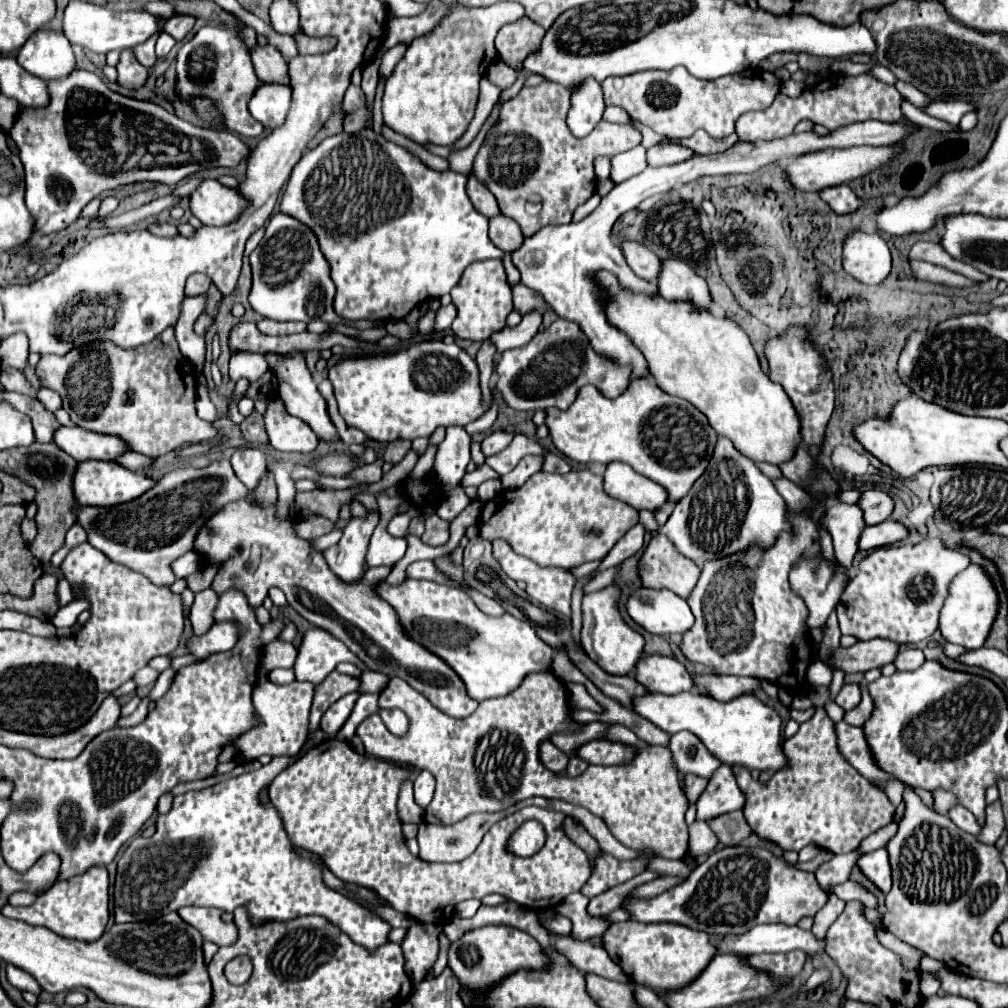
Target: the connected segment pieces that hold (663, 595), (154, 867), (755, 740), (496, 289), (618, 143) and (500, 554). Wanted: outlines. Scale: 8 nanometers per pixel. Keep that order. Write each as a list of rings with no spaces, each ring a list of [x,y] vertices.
[[[638,588],[626,600],[628,616],[650,634],[682,634],[694,624],[694,616],[680,596],[670,590]]]
[[[276,756],[268,766],[262,766],[256,772],[230,778],[200,792],[176,796],[172,810],[164,816],[158,816],[156,834],[150,838],[136,836],[118,860],[118,876],[114,884],[116,922],[144,922],[174,912],[182,906],[210,906],[224,912],[234,912],[238,906],[242,906],[246,908],[252,926],[318,914],[336,924],[356,944],[362,944],[368,950],[376,950],[378,946],[386,944],[390,926],[376,914],[370,914],[328,888],[322,878],[322,866],[294,852],[280,814],[270,802],[260,800],[260,792],[266,790],[270,782],[298,758],[300,756]]]
[[[648,692],[644,696],[636,696],[636,700],[632,700],[632,708],[636,714],[668,734],[682,730],[696,734],[724,764],[742,764],[750,770],[780,770],[786,766],[786,756],[780,748],[780,716],[756,696],[738,696],[730,702],[718,702],[696,692],[680,692],[672,696]]]
[[[482,260],[470,264],[462,280],[450,294],[458,312],[450,328],[462,340],[472,340],[472,342],[488,340],[494,332],[500,332],[506,326],[506,318],[514,310],[512,288],[506,282],[502,260]]]
[[[544,80],[538,86],[524,86],[514,98],[504,102],[500,120],[494,124],[480,146],[476,154],[476,162],[472,172],[476,178],[492,190],[492,194],[498,200],[500,212],[514,218],[524,236],[532,236],[538,232],[538,228],[546,224],[570,224],[574,210],[584,204],[594,192],[596,192],[596,174],[594,174],[594,158],[596,156],[614,156],[620,152],[626,152],[642,142],[640,132],[636,132],[632,126],[626,124],[612,124],[606,120],[600,120],[596,128],[584,136],[576,138],[572,136],[568,124],[566,124],[566,112],[570,108],[570,90],[562,84],[554,84]]]
[[[494,540],[492,542],[494,546],[494,556],[496,560],[500,562],[502,570],[512,578],[512,580],[522,580],[526,582],[526,594],[536,598],[542,606],[546,608],[552,608],[552,610],[558,610],[562,612],[564,616],[570,616],[570,596],[572,596],[572,590],[574,590],[574,584],[576,584],[576,578],[568,572],[568,570],[562,570],[562,568],[542,568],[538,564],[534,564],[532,560],[516,554],[504,540]]]

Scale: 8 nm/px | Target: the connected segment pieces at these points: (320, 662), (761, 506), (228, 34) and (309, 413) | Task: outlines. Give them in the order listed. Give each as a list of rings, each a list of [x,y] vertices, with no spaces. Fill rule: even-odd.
[[[320,628],[306,630],[298,646],[298,656],[294,662],[294,674],[298,682],[320,684],[340,662],[352,662],[364,672],[366,666],[346,648],[344,642],[334,638],[330,632]]]
[[[718,438],[710,466],[676,504],[662,530],[682,556],[700,564],[740,552],[750,544],[768,548],[778,538],[780,530],[790,530],[784,514],[786,504],[772,480],[764,476],[750,458],[740,454],[728,438]]]
[[[206,24],[178,52],[176,58],[178,98],[188,104],[192,96],[208,96],[218,104],[226,128],[244,138],[254,138],[264,132],[264,126],[256,122],[248,112],[248,100],[256,92],[258,84],[260,80],[254,72],[248,48],[236,30],[230,30],[220,24]]]
[[[266,354],[266,360],[270,364],[270,368],[274,370],[276,374],[276,380],[278,380],[278,396],[284,400],[286,404],[286,410],[304,420],[312,430],[314,434],[318,436],[318,440],[322,442],[334,442],[338,440],[338,434],[336,434],[336,428],[328,416],[328,408],[326,408],[326,400],[322,398],[322,394],[318,392],[308,368],[306,368],[306,362],[304,362],[304,356],[298,354],[298,356],[276,356],[276,354]]]

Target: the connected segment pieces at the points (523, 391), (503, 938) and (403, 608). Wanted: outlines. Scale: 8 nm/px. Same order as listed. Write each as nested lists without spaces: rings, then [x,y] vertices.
[[[558,318],[550,328],[538,332],[530,344],[502,352],[498,360],[496,390],[502,392],[506,404],[516,410],[546,410],[550,406],[566,410],[574,402],[578,390],[586,384],[594,384],[608,398],[620,396],[630,384],[630,374],[630,366],[620,366],[594,352],[578,324]]]
[[[490,924],[480,926],[474,930],[468,930],[462,938],[456,942],[450,942],[448,948],[448,966],[456,974],[458,980],[462,980],[462,986],[470,990],[484,990],[492,984],[496,984],[500,978],[520,970],[520,968],[544,968],[546,956],[541,952],[541,946],[528,932],[518,930],[514,926],[504,924]]]
[[[406,578],[398,586],[380,582],[376,592],[398,612],[404,632],[428,652],[434,652],[450,664],[462,678],[468,696],[478,702],[506,696],[522,684],[526,674],[550,670],[552,666],[554,650],[536,636],[530,624],[512,614],[488,616],[458,588],[432,580]]]

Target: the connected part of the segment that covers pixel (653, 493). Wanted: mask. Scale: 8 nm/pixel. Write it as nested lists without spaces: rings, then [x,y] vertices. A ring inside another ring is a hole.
[[[612,462],[604,472],[604,490],[608,496],[630,504],[636,510],[658,510],[668,500],[666,488],[640,476],[624,462]]]

